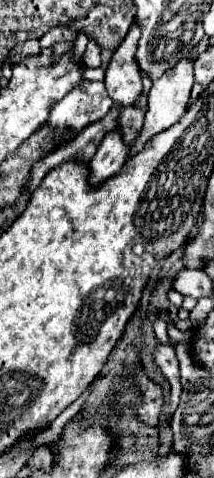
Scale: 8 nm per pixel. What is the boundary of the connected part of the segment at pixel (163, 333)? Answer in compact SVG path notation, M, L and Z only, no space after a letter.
M158 317L156 321L153 323L153 329L155 332L156 337L159 339L160 342L167 344L177 346L177 344L171 343L168 334L167 334L167 323L163 320L162 317Z

